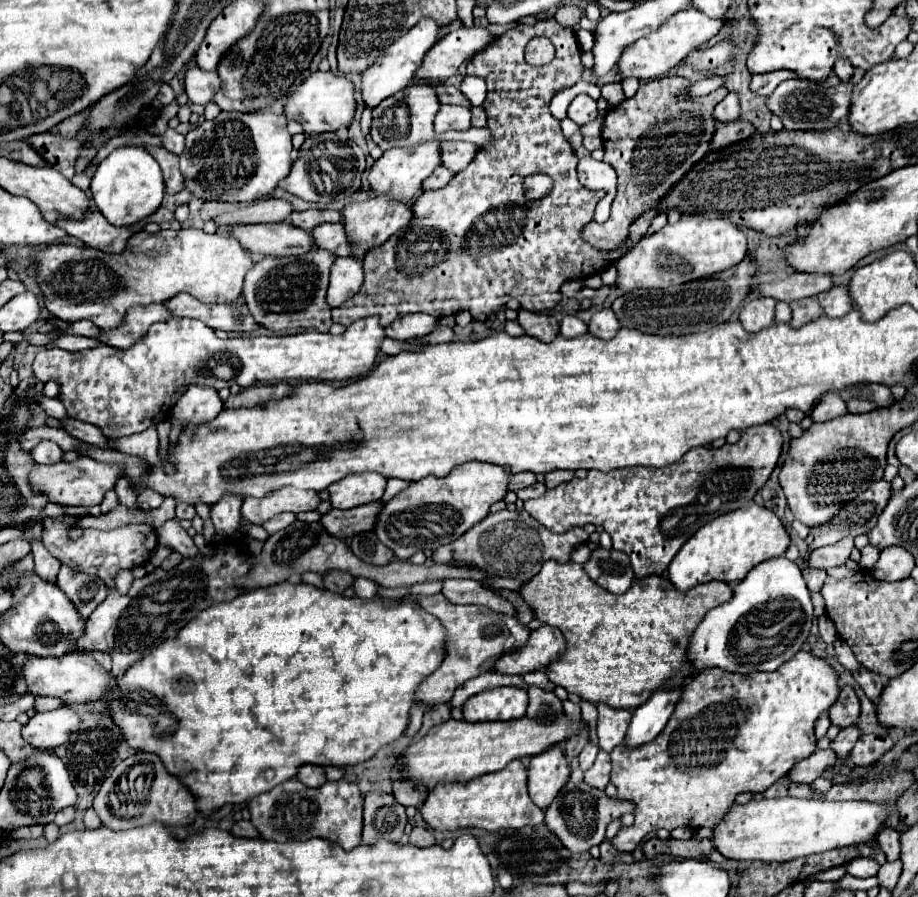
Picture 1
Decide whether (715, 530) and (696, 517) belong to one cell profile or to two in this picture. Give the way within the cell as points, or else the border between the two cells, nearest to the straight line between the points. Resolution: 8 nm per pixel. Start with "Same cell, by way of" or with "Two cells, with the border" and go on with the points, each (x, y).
Two cells, with the border (685, 543), (690, 537), (694, 536), (698, 529), (702, 528), (702, 525), (706, 525), (706, 523), (724, 515), (724, 513), (735, 511)

